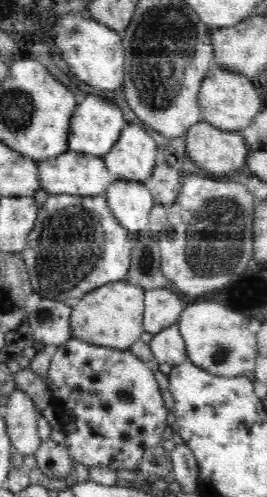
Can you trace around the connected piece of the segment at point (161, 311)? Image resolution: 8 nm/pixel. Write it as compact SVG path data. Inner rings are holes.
M170 288L144 291L144 331L158 334L171 324L176 324L186 306L182 295L173 293Z

